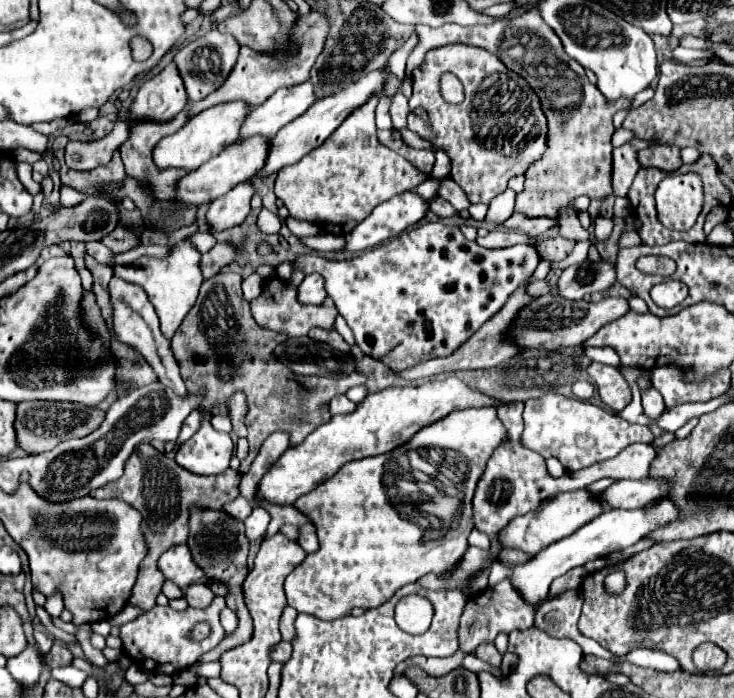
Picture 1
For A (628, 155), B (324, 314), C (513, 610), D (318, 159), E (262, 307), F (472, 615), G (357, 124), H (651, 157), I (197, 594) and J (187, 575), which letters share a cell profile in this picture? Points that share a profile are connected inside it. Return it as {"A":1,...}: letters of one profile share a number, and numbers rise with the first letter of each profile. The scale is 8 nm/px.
{"A":1,"B":2,"C":3,"D":4,"E":2,"F":3,"G":4,"H":5,"I":6,"J":7}

